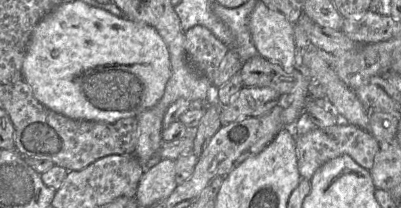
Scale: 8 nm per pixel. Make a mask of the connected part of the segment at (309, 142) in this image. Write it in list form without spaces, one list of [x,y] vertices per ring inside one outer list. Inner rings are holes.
[[[340,121],[330,127],[316,127],[296,136],[297,165],[301,178],[311,180],[314,173],[327,161],[341,155],[350,156],[358,165],[370,170],[380,150],[380,143],[367,130]]]

